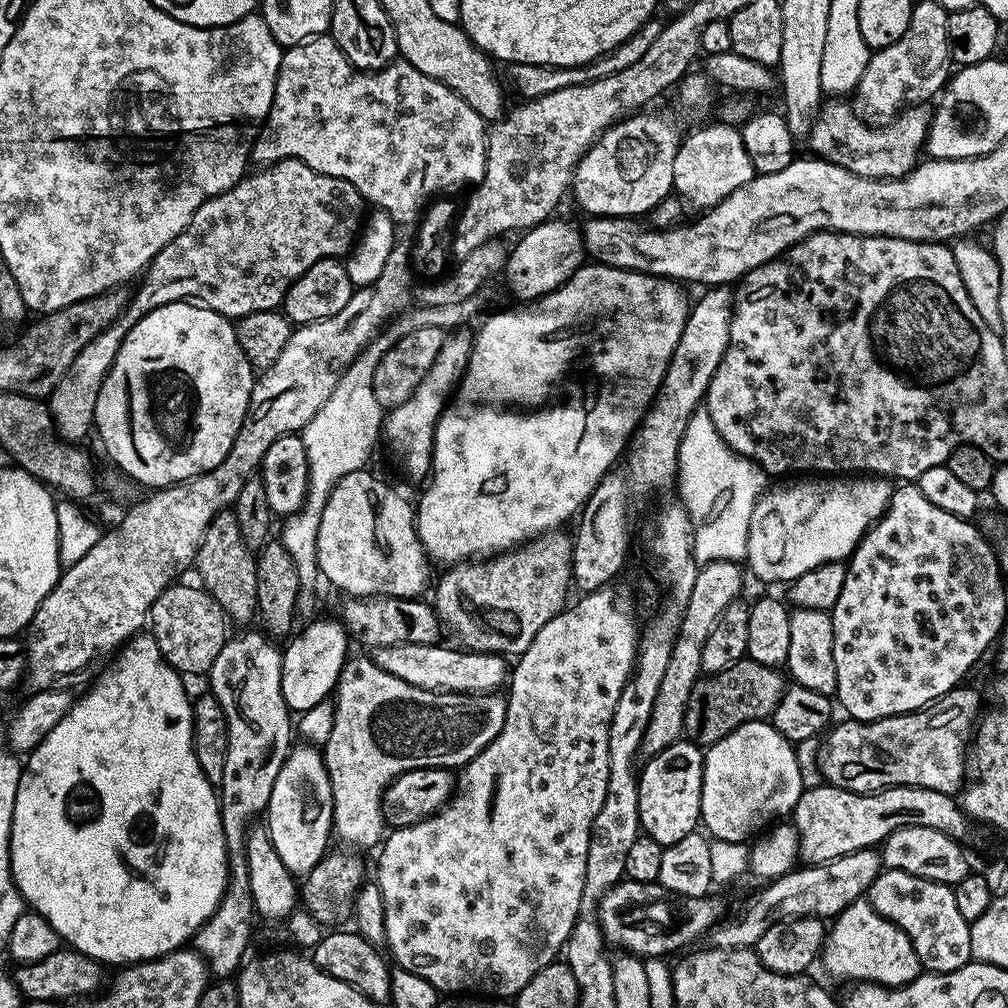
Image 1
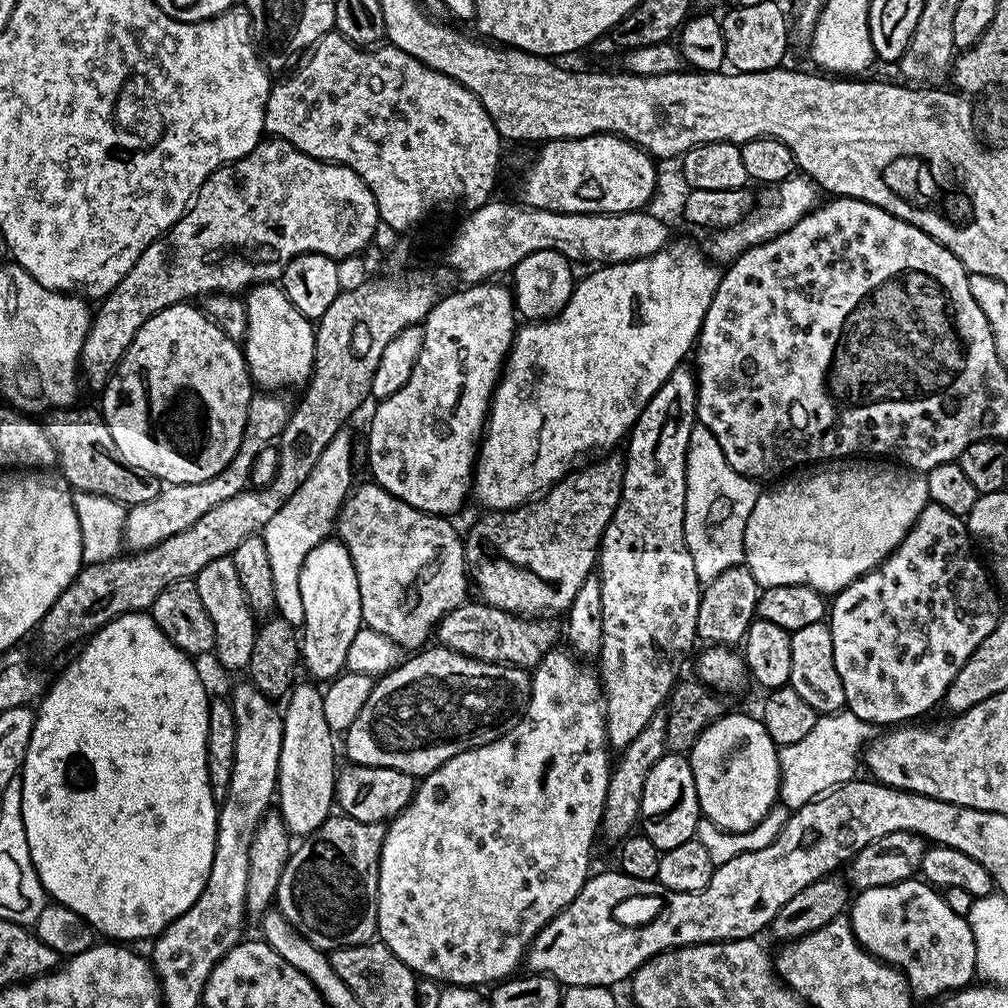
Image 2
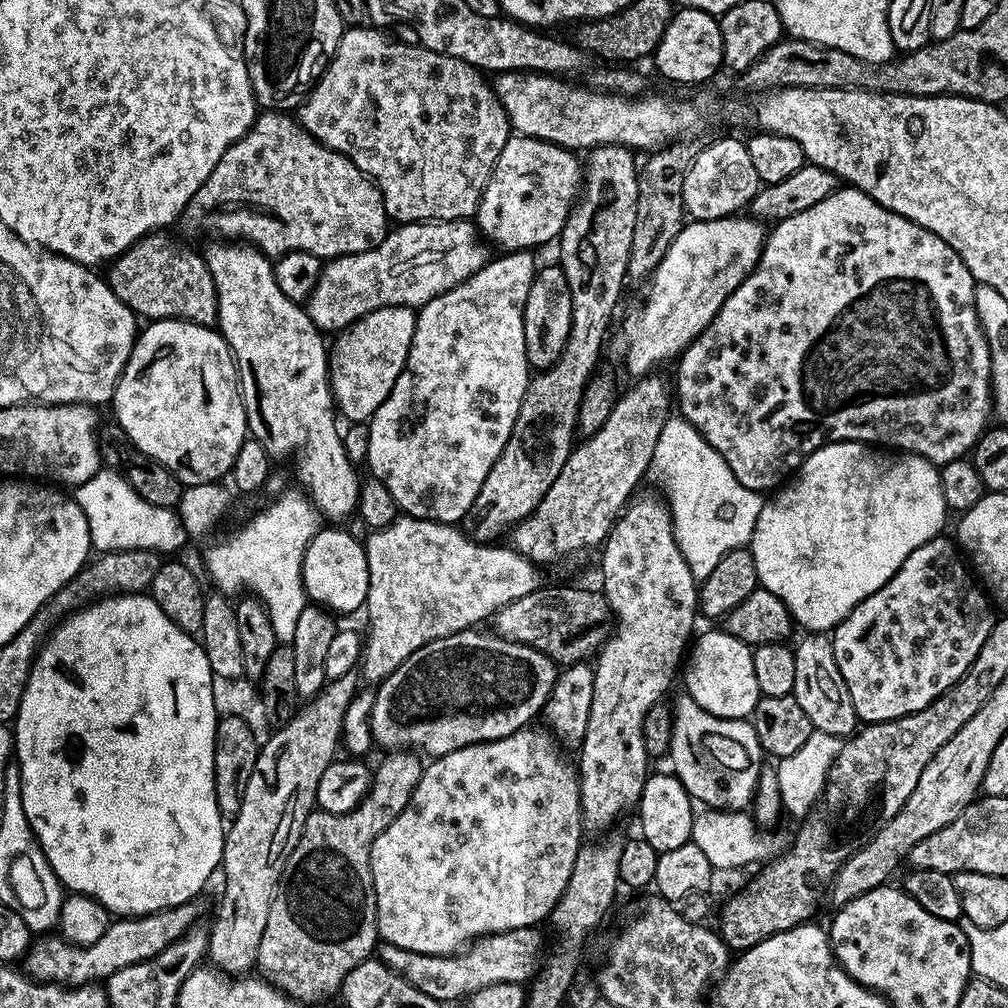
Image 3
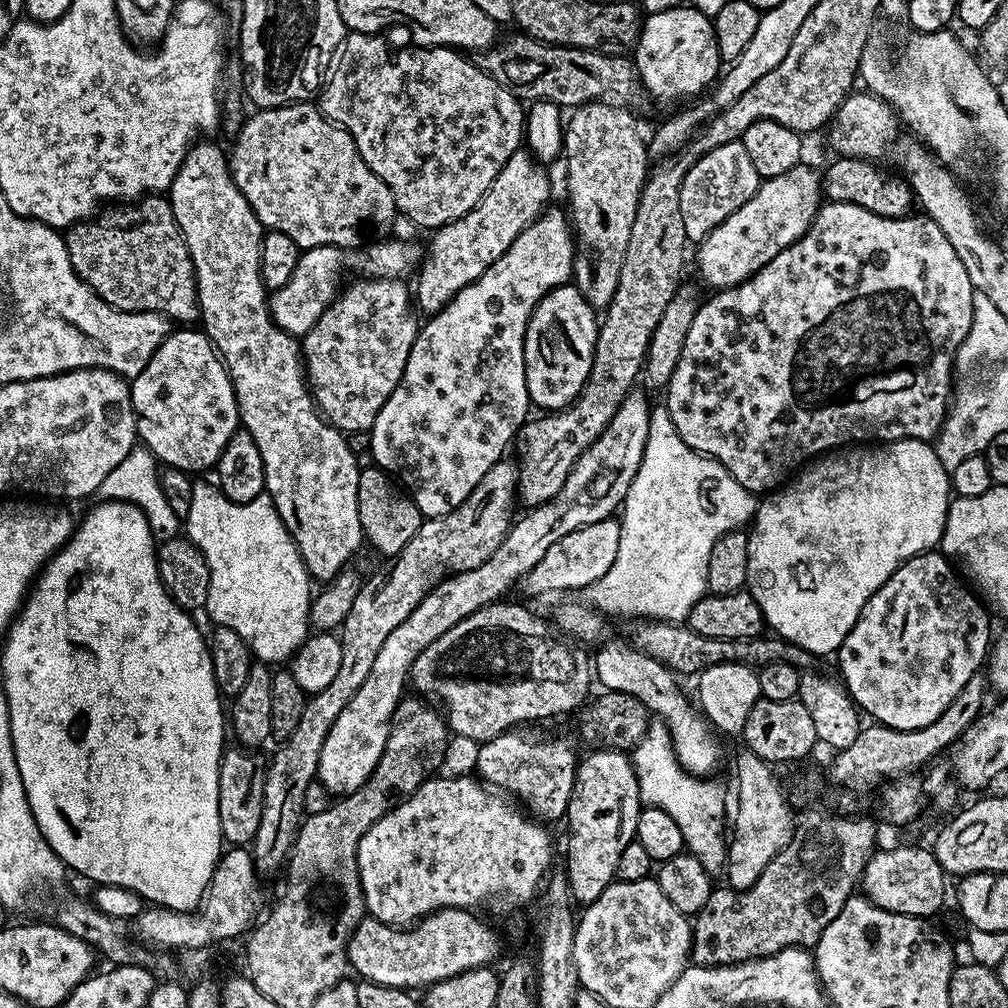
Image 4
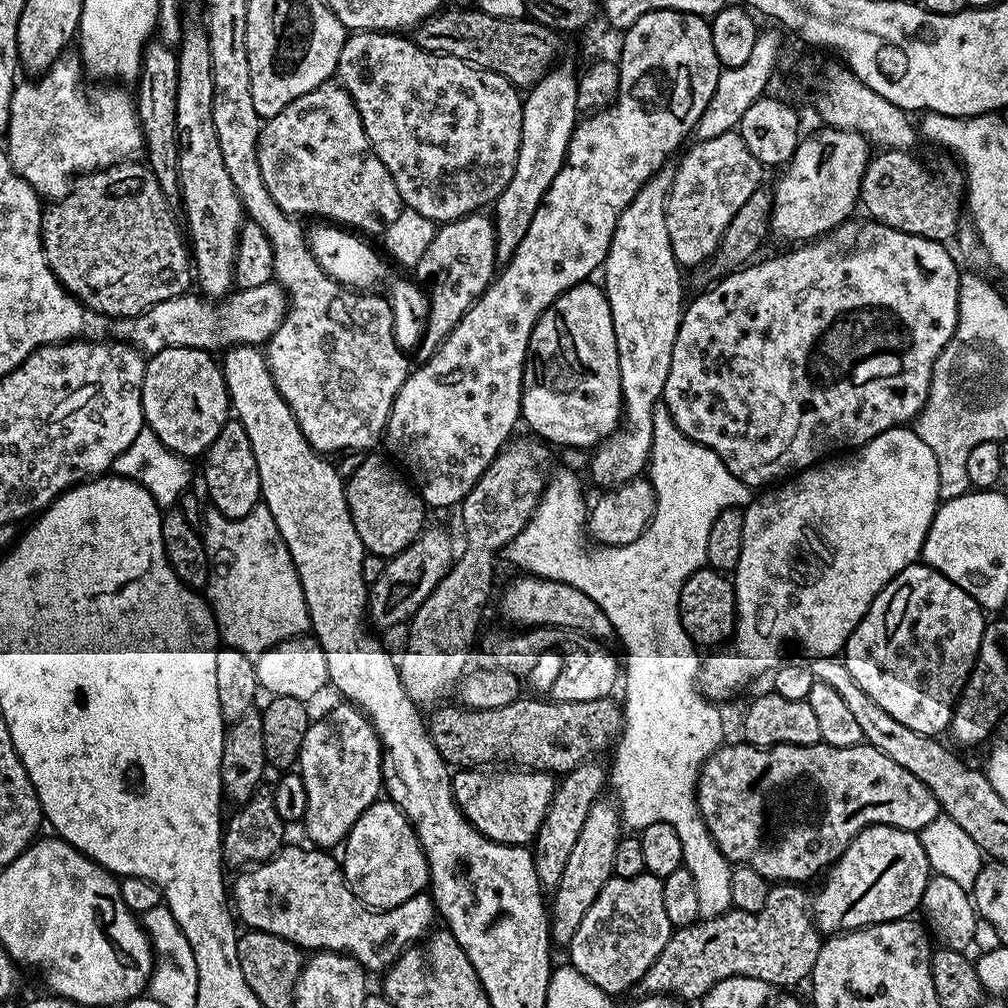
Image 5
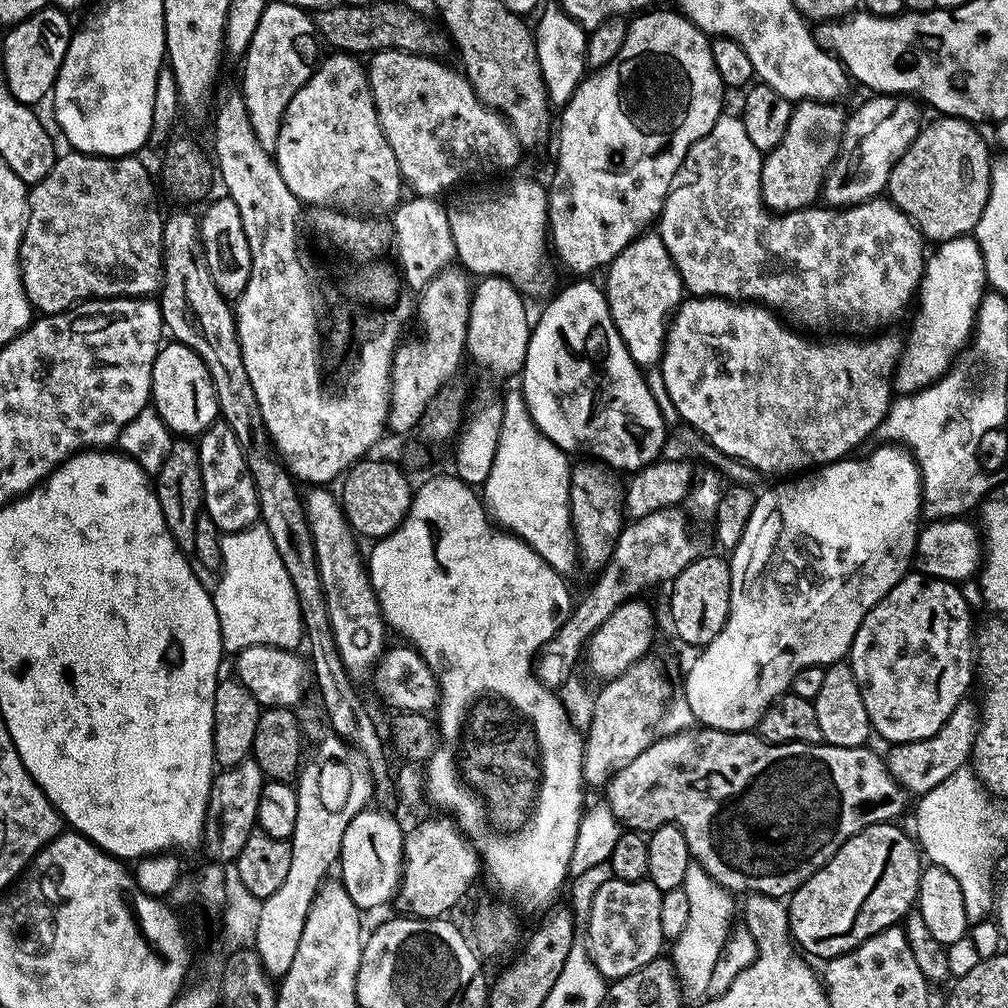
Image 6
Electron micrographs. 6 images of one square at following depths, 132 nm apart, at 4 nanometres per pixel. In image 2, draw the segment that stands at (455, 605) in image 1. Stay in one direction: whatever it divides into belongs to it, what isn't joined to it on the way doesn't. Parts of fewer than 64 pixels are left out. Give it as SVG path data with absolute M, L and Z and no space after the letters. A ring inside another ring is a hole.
M616 454L605 455L608 457L597 464L569 472L539 498L533 498L519 508L492 510L484 514L488 516L473 522L468 536L466 532L463 537L464 559L473 569L480 568L474 572L474 588L480 591L481 601L522 617L568 612L582 582L593 575L597 567L600 539L622 494L624 461L619 455L612 455Z

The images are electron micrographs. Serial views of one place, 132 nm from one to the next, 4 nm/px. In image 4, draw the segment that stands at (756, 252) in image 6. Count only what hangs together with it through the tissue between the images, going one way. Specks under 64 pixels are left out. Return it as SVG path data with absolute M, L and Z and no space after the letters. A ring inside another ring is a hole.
M740 140L705 152L694 162L680 187L682 226L686 226L689 241L705 240L738 206L751 198L761 183L762 178L754 170L754 162L750 162L750 154L746 154L746 146Z

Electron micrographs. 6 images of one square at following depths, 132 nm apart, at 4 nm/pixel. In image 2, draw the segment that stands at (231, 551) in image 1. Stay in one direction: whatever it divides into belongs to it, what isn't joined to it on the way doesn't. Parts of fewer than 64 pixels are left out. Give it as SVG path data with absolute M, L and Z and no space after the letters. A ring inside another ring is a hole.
M226 556L210 562L210 566L202 566L202 570L194 577L196 589L202 598L202 606L206 606L206 614L210 614L210 622L214 622L214 657L224 668L236 672L247 669L250 654L254 654L254 638L258 627L258 618L253 615L246 602L246 594L242 594L242 582L238 582L238 574L234 571L234 562Z

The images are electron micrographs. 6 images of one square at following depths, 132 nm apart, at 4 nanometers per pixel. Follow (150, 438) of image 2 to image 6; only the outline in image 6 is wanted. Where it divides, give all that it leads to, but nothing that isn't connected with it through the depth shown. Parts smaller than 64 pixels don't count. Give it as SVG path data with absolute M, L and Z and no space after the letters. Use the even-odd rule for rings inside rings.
M168 342L156 355L152 371L151 407L161 416L162 422L172 434L180 438L196 438L206 431L211 424L217 423L218 409L214 382L210 378L210 370L184 344Z

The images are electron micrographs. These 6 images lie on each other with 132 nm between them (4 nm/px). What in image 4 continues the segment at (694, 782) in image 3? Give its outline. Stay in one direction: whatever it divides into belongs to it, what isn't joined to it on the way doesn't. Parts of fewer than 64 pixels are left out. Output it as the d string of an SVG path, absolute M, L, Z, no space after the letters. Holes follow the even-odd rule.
M627 639L607 640L599 645L600 653L594 656L595 679L599 683L601 680L605 689L638 698L638 702L642 702L642 706L646 706L657 721L668 727L668 732L672 735L674 754L681 766L693 776L711 777L715 773L712 771L720 764L720 744L716 741L718 736L715 731L710 730L708 720L697 711L694 704L692 709L691 702L684 697L677 673L661 661L638 651Z

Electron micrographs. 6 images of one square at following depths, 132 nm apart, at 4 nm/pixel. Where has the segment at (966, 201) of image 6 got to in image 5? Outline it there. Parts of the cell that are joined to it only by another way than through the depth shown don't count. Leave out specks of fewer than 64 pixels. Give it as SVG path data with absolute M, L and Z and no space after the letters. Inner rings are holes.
M880 150L869 159L860 183L859 203L877 224L885 224L906 234L918 234L948 242L961 227L962 172L955 163L941 170L940 176L927 172L920 160L908 150Z

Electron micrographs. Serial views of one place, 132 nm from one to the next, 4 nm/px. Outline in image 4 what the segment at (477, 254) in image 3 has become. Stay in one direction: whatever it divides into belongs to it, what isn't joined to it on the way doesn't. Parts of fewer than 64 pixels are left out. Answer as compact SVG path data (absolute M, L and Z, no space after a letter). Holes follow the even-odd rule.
M385 238L369 243L359 250L338 248L334 244L303 249L298 258L298 266L294 266L294 274L290 274L290 282L286 282L286 286L275 289L268 296L268 313L283 332L302 338L312 329L314 322L322 318L324 311L331 306L341 291L340 275L343 274L344 268L357 268L360 271L357 273L364 278L408 278L408 275L411 277L417 271L422 260L422 248L418 245L419 243L407 240Z

